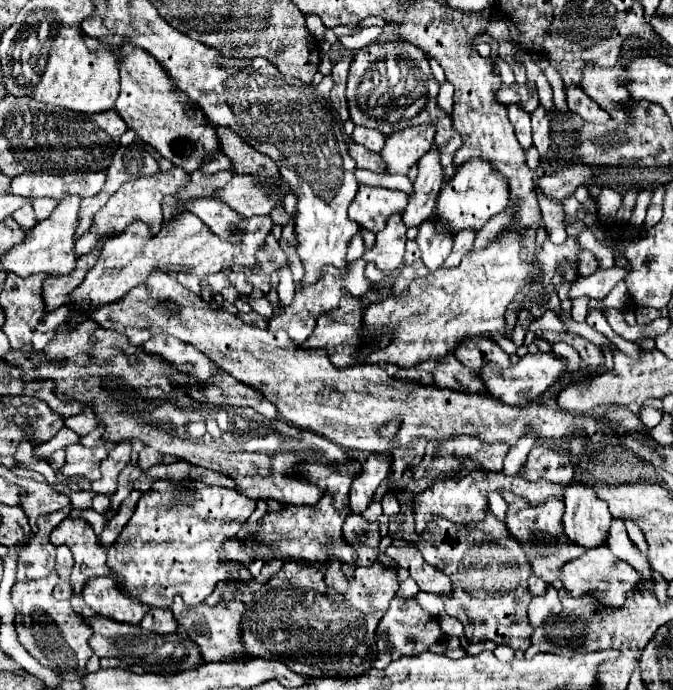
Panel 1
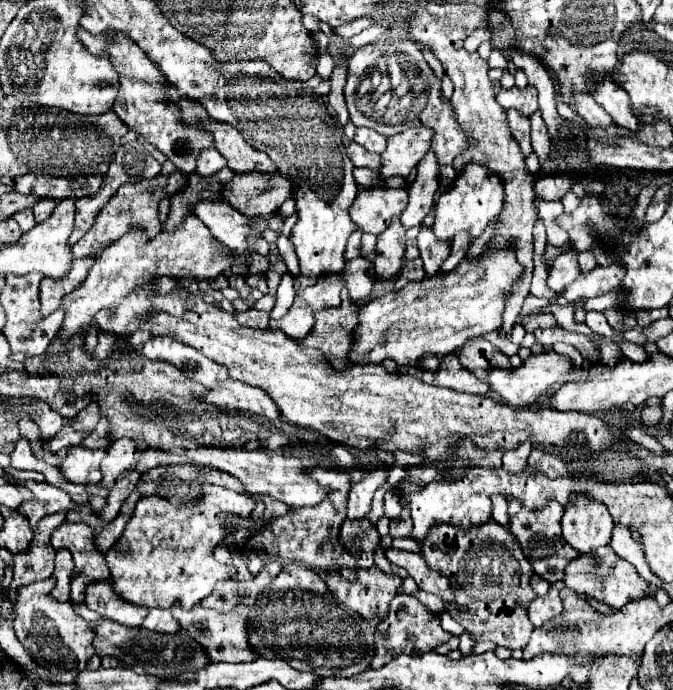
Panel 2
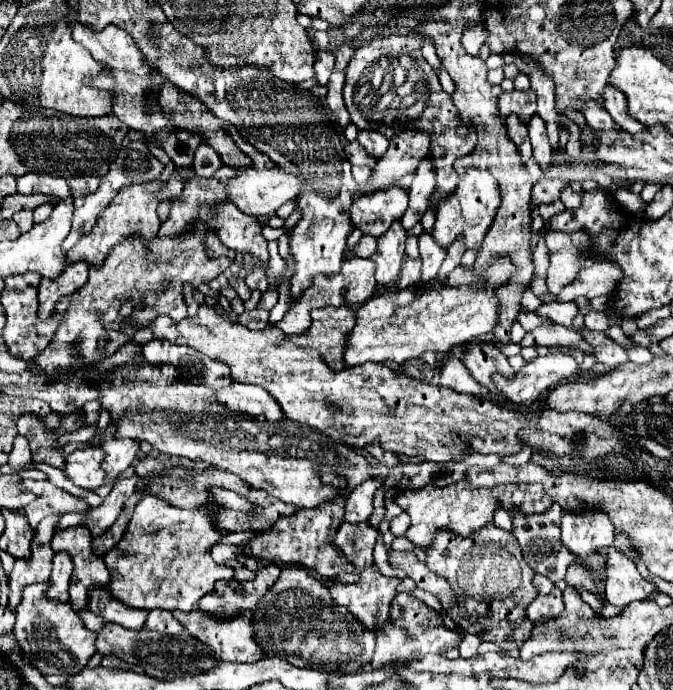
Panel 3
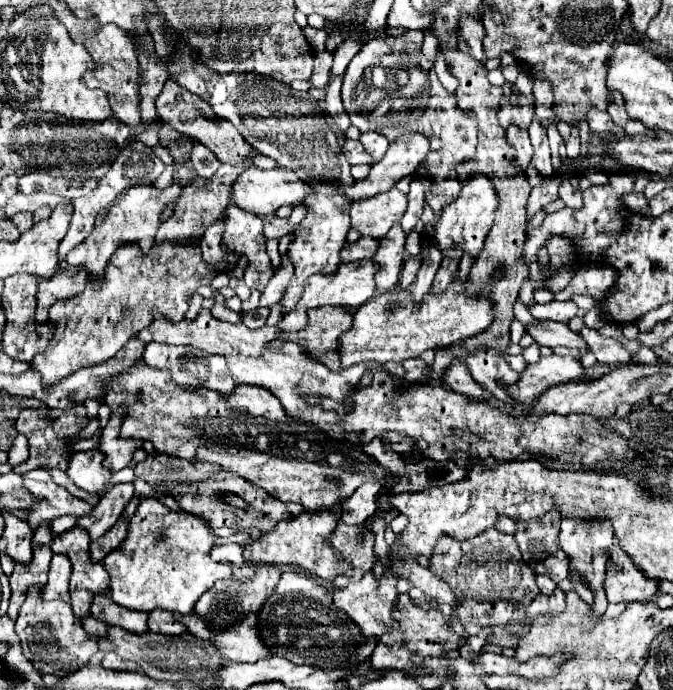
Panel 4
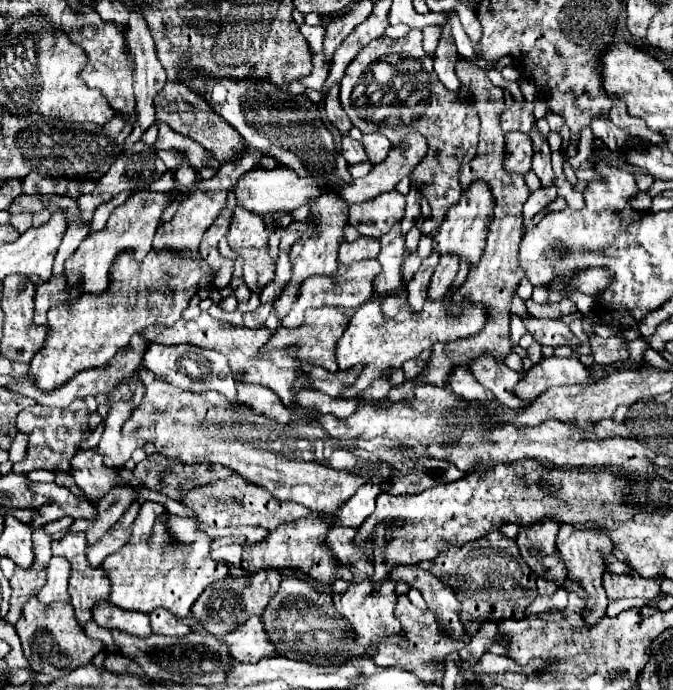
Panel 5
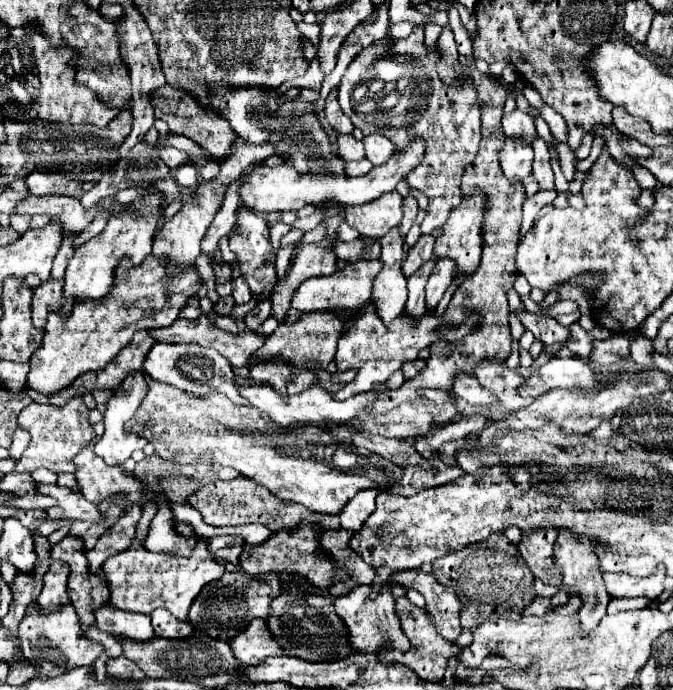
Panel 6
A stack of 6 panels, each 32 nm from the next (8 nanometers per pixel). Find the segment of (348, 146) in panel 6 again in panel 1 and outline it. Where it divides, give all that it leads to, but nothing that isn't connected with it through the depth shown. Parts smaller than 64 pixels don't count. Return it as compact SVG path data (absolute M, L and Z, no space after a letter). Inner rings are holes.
M350 144L350 156L356 160L358 168L364 168L370 172L384 172L386 170L382 156L376 152L370 152L368 148L364 148L360 144Z

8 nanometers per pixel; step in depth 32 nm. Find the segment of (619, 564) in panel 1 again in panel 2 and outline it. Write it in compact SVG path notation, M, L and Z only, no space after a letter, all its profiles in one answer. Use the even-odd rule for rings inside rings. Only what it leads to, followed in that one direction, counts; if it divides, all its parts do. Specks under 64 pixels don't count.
M609 545L601 546L600 550L596 550L592 554L582 554L576 560L572 560L564 568L562 580L576 594L592 596L596 600L612 606L612 608L622 608L624 604L628 604L628 600L646 596L646 592L648 592L646 580L636 572L636 568L632 564L618 558L618 555L610 550Z

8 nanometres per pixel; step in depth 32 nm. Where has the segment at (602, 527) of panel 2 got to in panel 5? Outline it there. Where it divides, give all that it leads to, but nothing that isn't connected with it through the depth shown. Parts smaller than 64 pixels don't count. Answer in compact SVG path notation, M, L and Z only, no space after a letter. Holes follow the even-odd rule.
M562 524L558 538L556 538L556 546L562 554L562 560L566 562L568 578L582 584L584 590L590 594L590 598L586 602L586 610L584 610L584 620L588 626L592 626L606 614L606 606L608 606L608 598L606 598L606 592L602 586L602 576L604 576L604 554L612 550L612 540L610 540L608 532L598 532L596 528Z

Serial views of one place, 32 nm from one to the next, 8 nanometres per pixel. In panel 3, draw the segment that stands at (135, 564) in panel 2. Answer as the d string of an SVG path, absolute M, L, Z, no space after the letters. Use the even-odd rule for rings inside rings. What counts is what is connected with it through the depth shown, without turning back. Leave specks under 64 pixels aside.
M210 488L204 510L178 510L176 516L170 516L164 508L172 506L162 500L156 504L138 502L122 540L104 556L110 570L110 590L120 602L132 608L178 608L190 612L202 596L212 592L218 580L230 580L234 576L232 566L218 566L210 556L212 546L222 538L216 526L216 510L230 508L250 512L252 502L232 490ZM158 504L162 504L160 514L154 510Z

